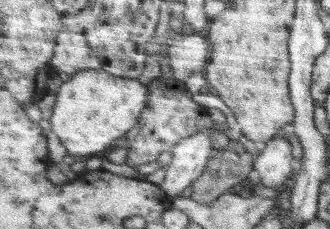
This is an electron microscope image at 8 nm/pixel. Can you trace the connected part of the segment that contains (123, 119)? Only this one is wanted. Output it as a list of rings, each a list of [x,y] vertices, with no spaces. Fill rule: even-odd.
[[[87,69],[75,74],[65,83],[57,94],[57,102],[50,119],[52,131],[67,147],[69,154],[77,159],[82,155],[104,156],[123,141],[137,125],[149,105],[150,88],[143,78],[122,78],[105,69]]]

